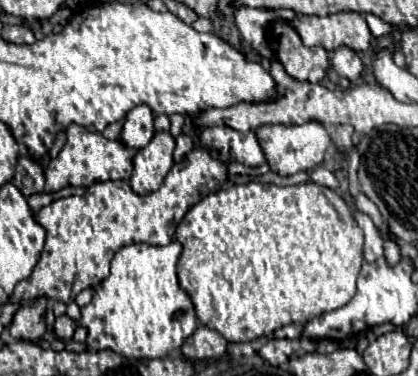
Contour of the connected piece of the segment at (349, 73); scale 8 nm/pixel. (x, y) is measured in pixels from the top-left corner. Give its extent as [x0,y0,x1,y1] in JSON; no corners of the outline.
[330,46,362,82]

